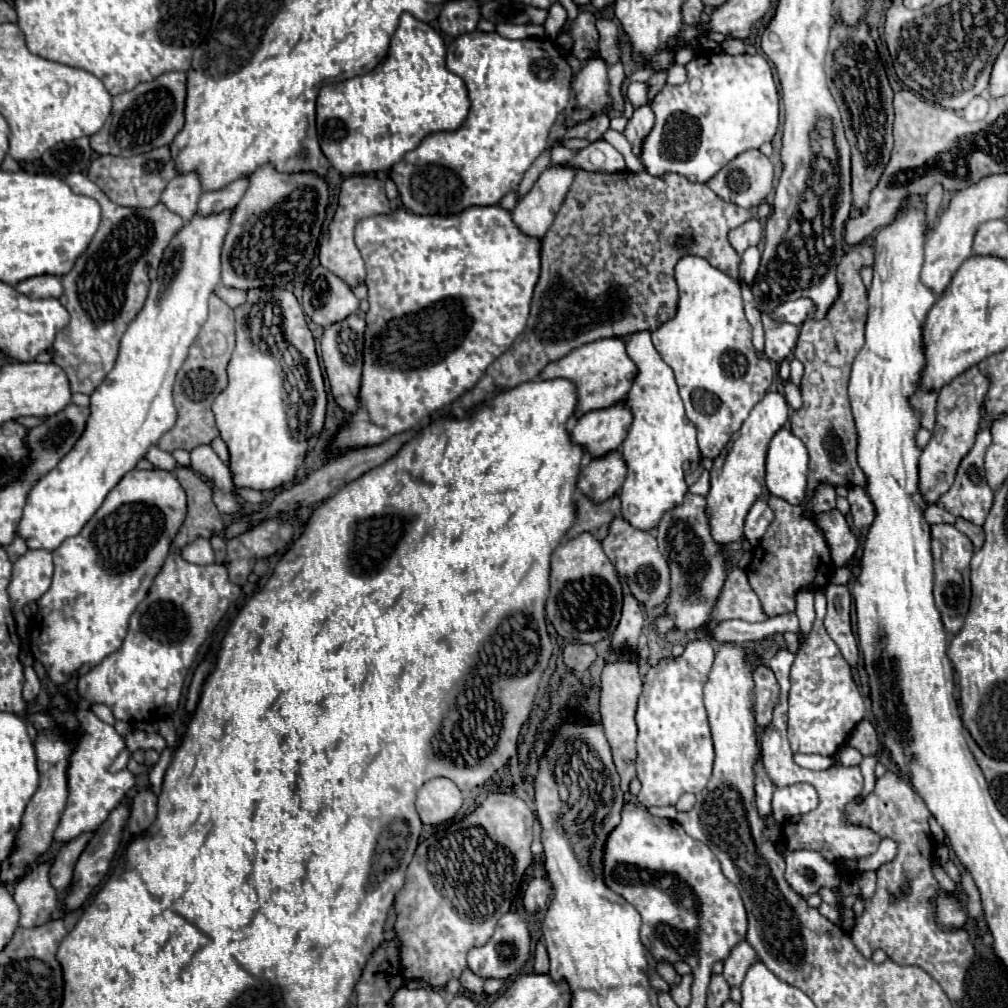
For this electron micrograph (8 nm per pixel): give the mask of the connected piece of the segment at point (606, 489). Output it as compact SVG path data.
M612 451L604 457L590 459L588 465L580 471L578 489L594 503L604 503L612 499L626 477L626 465L618 451Z

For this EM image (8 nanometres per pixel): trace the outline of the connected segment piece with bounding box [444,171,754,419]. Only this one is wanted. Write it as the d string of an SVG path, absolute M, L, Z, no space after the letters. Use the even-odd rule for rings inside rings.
M578 171L574 175L572 187L562 203L560 211L548 233L542 239L542 271L532 297L532 313L528 317L528 325L520 337L512 343L512 349L498 357L484 377L476 383L476 389L456 399L444 415L464 417L468 409L478 403L492 399L498 391L506 391L518 387L526 381L536 381L538 373L552 361L568 355L572 349L606 339L628 335L634 331L656 331L660 325L670 321L676 313L678 289L674 281L674 265L684 253L696 253L700 257L708 257L712 265L732 273L738 277L740 257L730 247L726 233L734 225L742 225L750 221L754 215L750 209L742 209L734 203L726 203L716 197L706 185L692 183L678 173L664 173L660 177L650 173L590 173ZM678 235L692 235L694 245L686 249L676 249L674 241Z

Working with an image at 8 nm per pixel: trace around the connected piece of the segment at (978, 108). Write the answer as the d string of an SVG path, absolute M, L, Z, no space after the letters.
M974 97L968 103L968 107L964 109L964 119L974 123L974 121L980 121L986 113L988 113L988 99L986 97Z

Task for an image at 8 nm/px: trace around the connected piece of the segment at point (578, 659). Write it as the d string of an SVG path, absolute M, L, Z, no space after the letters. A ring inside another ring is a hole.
M570 643L564 647L564 663L568 669L582 673L586 671L594 661L596 661L596 651L592 645L582 645L582 643Z

